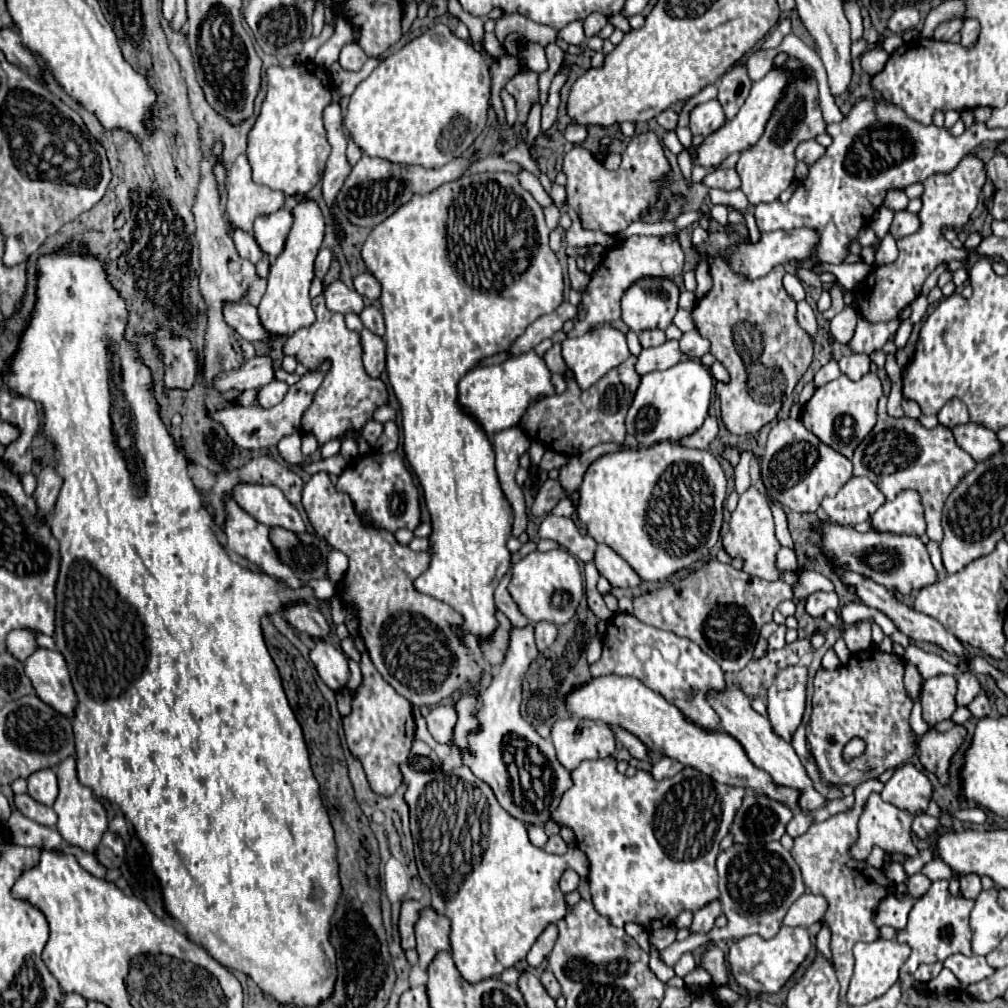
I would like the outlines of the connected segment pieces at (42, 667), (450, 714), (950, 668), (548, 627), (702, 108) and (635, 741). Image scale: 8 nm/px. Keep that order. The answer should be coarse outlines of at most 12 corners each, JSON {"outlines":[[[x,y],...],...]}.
{"outlines":[[[40,647],[24,665],[36,695],[74,719],[64,657]],[[438,705],[426,717],[438,743],[452,741],[458,713]],[[906,649],[908,663],[918,667],[924,679],[966,669],[954,667],[942,657],[920,651]],[[536,623],[536,647],[544,651],[552,645],[556,633],[554,623]],[[718,99],[690,113],[692,135],[708,137],[726,123]],[[616,729],[616,739],[632,757],[648,761],[646,745],[626,729]]]}

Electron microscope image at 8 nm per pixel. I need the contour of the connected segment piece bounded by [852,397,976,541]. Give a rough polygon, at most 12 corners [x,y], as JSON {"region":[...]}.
{"region":[[894,419],[856,447],[854,475],[886,499],[922,495],[928,537],[942,541],[942,509],[974,459],[948,427]]}

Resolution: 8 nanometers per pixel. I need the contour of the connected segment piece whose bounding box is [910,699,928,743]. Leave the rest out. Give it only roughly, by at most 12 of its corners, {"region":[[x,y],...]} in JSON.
{"region":[[920,699],[914,701],[910,715],[910,729],[920,743],[922,735],[928,731],[922,719]]}

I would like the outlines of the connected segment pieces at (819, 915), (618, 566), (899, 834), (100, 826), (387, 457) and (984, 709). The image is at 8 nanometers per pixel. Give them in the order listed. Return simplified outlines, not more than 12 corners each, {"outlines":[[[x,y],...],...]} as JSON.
{"outlines":[[[804,893],[788,909],[784,925],[812,925],[828,903],[822,895]],[[608,545],[594,563],[612,587],[640,585],[634,569]],[[872,793],[860,837],[848,849],[856,861],[874,845],[888,855],[916,857],[910,813]],[[76,759],[58,765],[56,829],[94,853],[108,829],[102,803],[76,777]],[[398,451],[344,469],[336,489],[360,517],[396,533],[420,523],[418,489]],[[984,691],[968,705],[978,719],[988,717],[992,709]]]}

